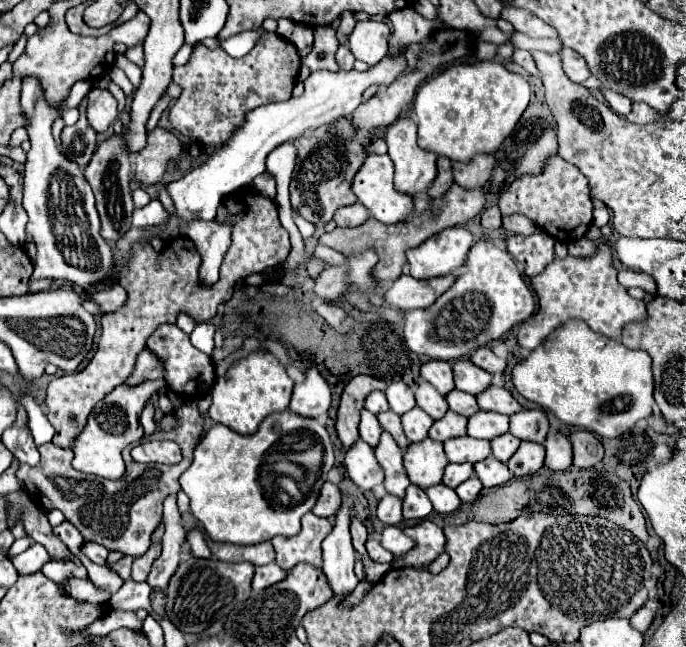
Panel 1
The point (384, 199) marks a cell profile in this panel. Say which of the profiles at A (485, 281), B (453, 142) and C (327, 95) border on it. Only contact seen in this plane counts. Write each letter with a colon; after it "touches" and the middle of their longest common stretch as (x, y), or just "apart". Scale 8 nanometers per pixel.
A: apart
B: apart
C: apart

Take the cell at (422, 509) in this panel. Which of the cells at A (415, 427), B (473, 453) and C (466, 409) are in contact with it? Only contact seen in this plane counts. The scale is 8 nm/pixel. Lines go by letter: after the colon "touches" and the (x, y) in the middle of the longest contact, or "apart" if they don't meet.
A: apart
B: apart
C: apart

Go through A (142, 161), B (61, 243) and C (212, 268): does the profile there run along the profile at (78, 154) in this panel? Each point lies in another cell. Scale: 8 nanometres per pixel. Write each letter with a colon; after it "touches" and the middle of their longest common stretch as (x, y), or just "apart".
A: apart
B: touches (68, 158)
C: apart

